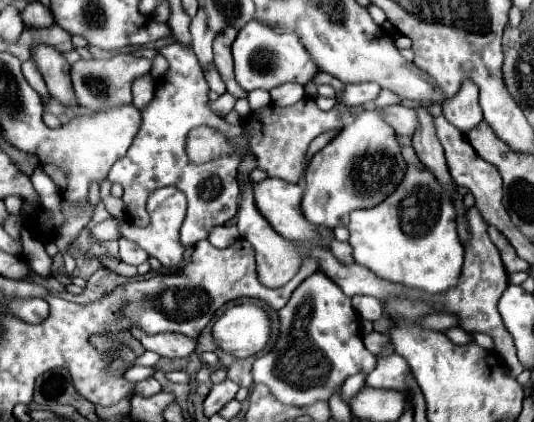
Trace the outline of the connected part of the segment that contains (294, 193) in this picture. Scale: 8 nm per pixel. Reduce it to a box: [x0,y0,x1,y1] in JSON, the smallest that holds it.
[255,177,319,241]

